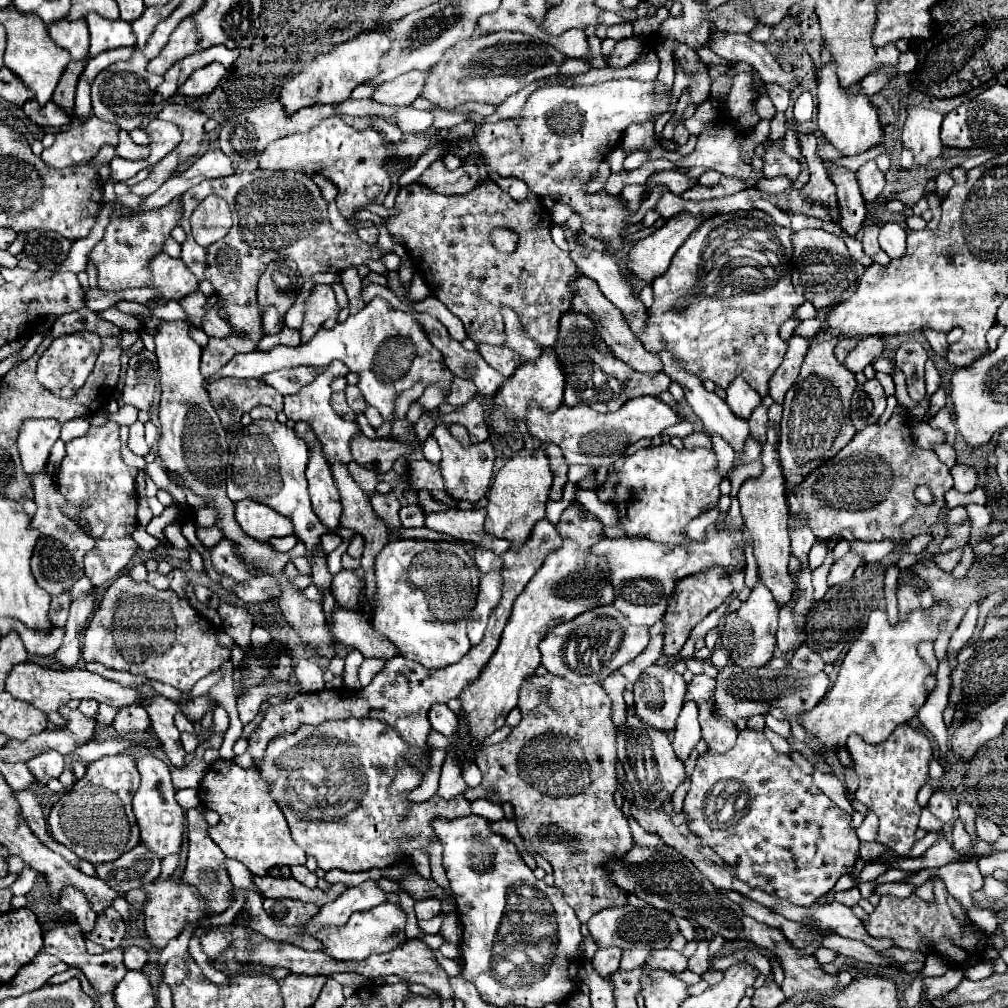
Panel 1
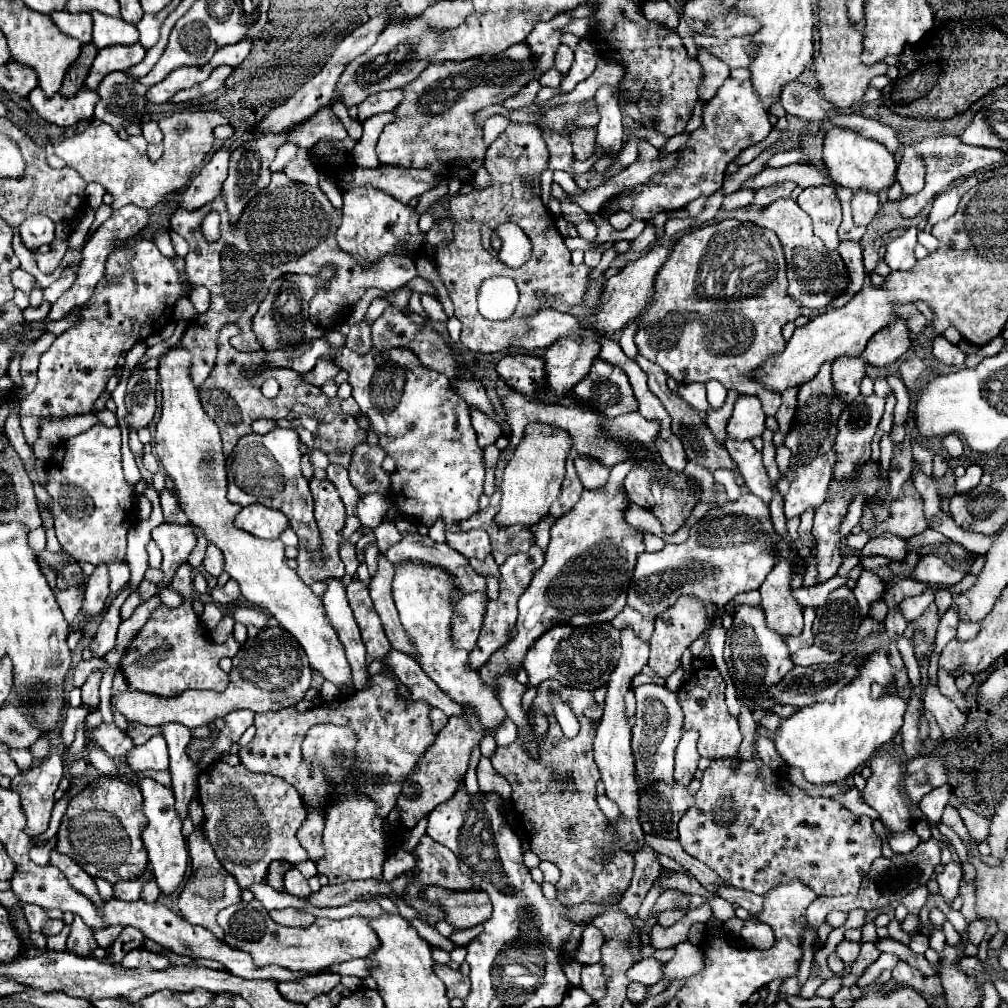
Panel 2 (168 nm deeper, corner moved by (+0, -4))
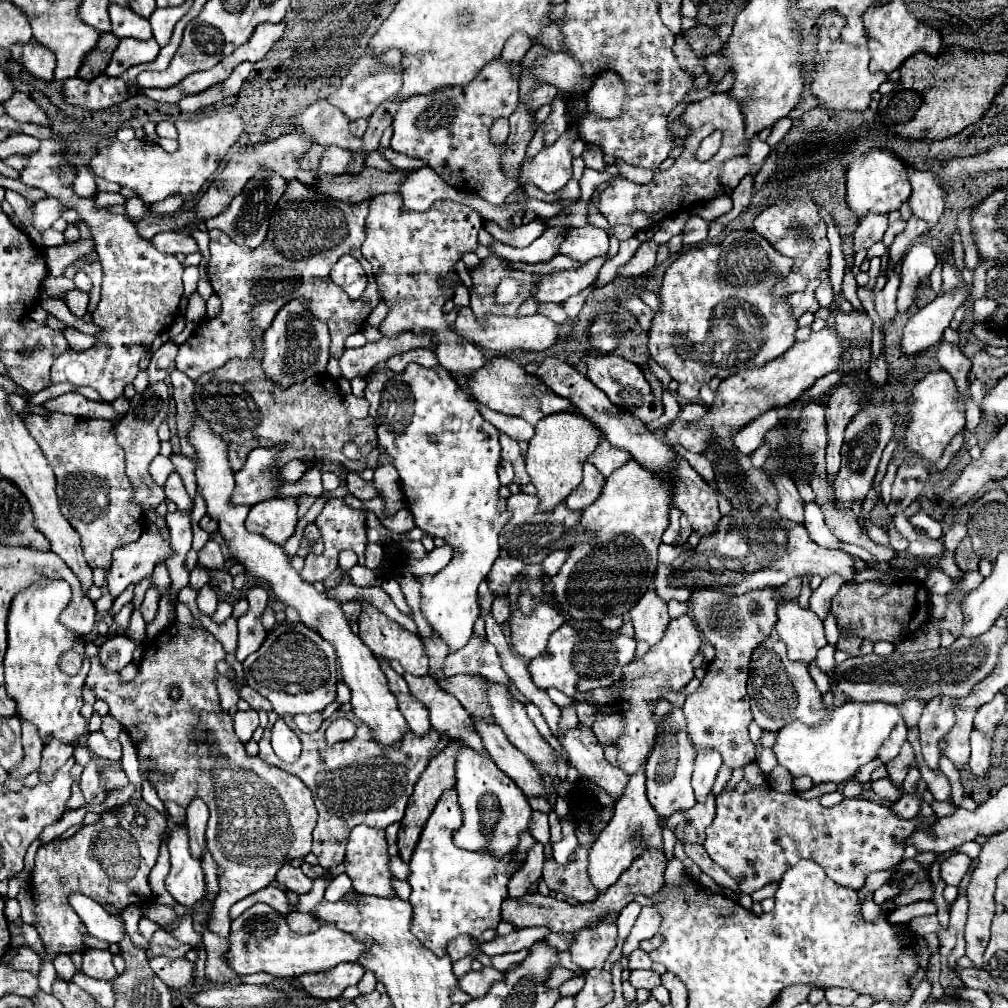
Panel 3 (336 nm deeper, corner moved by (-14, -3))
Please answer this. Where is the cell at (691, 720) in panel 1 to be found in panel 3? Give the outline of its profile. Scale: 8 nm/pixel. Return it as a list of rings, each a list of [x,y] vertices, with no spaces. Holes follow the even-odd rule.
[[[698,752],[694,774],[692,774],[692,786],[698,802],[704,802],[706,796],[710,794],[720,766],[722,766],[722,760],[718,752]]]

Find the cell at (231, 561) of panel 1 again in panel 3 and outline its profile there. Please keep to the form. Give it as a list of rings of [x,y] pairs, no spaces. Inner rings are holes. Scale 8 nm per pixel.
[[[208,540],[204,544],[204,548],[198,552],[198,564],[210,568],[210,570],[222,570],[226,566],[226,560],[220,552],[220,544],[216,544],[214,540]]]

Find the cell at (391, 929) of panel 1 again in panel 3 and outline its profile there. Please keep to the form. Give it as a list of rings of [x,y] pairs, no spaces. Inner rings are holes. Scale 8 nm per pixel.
[[[268,908],[260,916],[252,916],[248,910],[232,920],[230,926],[230,948],[226,952],[228,966],[238,974],[268,972],[278,978],[298,978],[306,972],[324,972],[342,962],[358,962],[360,954],[368,950],[368,942],[358,942],[348,932],[338,930],[334,924],[322,924],[312,934],[296,934],[288,928],[282,914]]]

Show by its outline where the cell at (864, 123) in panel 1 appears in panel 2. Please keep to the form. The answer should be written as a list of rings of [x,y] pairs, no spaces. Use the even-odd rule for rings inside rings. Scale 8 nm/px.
[[[832,127],[826,131],[824,137],[824,165],[830,171],[830,177],[844,187],[850,189],[870,189],[880,191],[884,187],[890,187],[896,175],[896,161],[894,155],[878,141],[864,137],[862,133],[856,133],[852,129],[844,127]]]

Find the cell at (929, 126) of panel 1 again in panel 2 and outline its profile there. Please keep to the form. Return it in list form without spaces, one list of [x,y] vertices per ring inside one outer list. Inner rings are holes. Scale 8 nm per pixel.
[[[906,147],[896,173],[896,179],[900,181],[904,195],[918,193],[924,187],[924,175],[926,175],[926,163],[922,155],[916,153],[914,147]]]

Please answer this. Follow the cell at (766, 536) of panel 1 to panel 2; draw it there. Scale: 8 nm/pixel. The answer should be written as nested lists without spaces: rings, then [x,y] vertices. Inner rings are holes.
[[[778,559],[760,587],[760,605],[766,613],[766,623],[782,635],[802,633],[802,605],[792,597],[792,573],[792,563],[788,559]]]

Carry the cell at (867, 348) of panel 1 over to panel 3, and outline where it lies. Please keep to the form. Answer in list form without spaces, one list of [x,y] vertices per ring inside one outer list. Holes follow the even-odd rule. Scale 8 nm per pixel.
[[[956,288],[952,292],[940,294],[934,302],[918,310],[910,322],[904,326],[902,334],[902,352],[908,356],[926,352],[930,346],[942,340],[944,330],[950,326],[956,308],[968,300],[968,288]]]

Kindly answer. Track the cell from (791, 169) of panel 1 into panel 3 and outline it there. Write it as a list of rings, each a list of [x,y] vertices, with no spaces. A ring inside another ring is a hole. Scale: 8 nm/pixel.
[[[804,198],[804,200],[794,200],[794,202],[780,202],[776,206],[768,206],[764,208],[758,218],[754,220],[754,230],[766,238],[780,254],[790,256],[794,260],[792,270],[788,276],[780,278],[778,284],[772,290],[774,298],[784,298],[790,296],[798,290],[804,290],[806,282],[810,278],[820,278],[822,292],[816,292],[816,300],[822,308],[832,306],[834,300],[834,292],[832,292],[832,284],[828,278],[828,270],[830,270],[830,242],[826,238],[826,222],[824,218],[818,214],[818,206]]]

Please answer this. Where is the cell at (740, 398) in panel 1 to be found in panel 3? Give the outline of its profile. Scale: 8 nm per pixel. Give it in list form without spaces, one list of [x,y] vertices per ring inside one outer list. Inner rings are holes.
[[[768,410],[760,418],[752,420],[744,430],[740,430],[732,442],[742,454],[752,454],[758,446],[762,446],[764,432],[768,432],[772,426],[778,424],[778,410]]]

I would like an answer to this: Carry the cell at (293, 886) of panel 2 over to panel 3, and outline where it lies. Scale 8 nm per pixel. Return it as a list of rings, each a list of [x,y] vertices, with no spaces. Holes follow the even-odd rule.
[[[290,862],[278,870],[276,882],[280,882],[286,890],[292,890],[296,894],[306,894],[312,888],[312,880],[308,876],[304,876],[300,868],[290,866]]]

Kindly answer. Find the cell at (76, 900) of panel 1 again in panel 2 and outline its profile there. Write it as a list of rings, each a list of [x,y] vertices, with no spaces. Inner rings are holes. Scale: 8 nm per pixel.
[[[74,915],[72,931],[68,935],[68,943],[66,945],[76,955],[90,955],[98,947],[96,939],[94,939],[94,931],[82,921],[80,915]]]

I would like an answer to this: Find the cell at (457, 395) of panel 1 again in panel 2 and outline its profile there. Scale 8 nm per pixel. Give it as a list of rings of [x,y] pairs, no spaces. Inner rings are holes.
[[[470,407],[470,417],[472,417],[472,425],[478,433],[478,445],[480,447],[494,443],[502,435],[500,425],[492,417],[488,417],[484,411],[480,411],[478,407]]]

